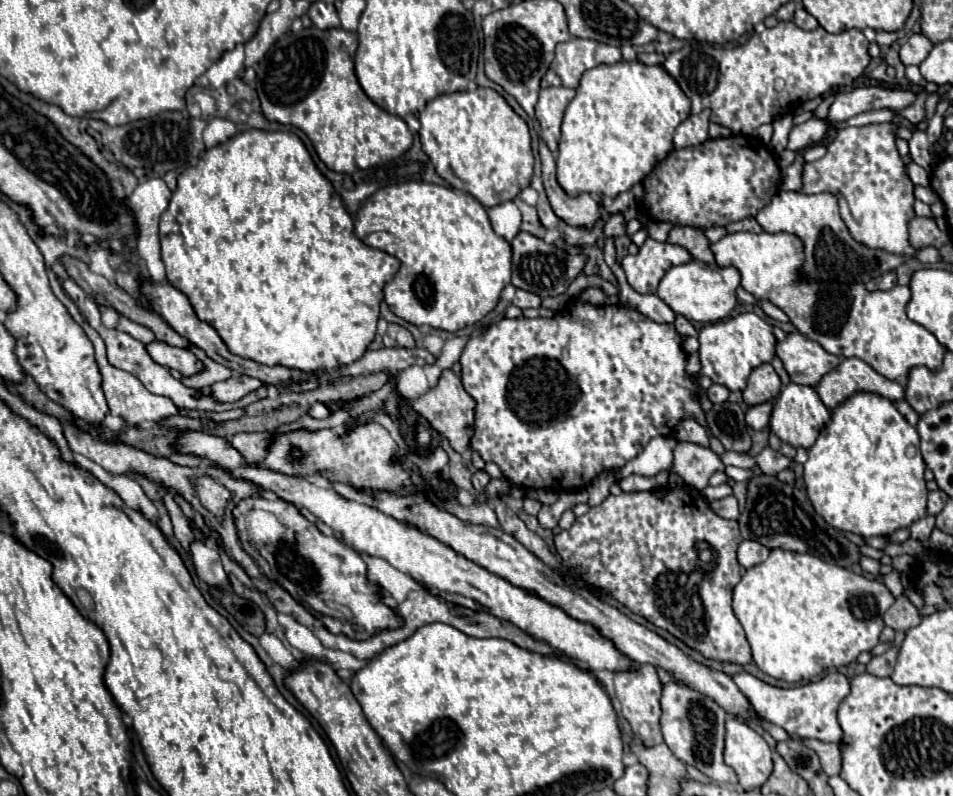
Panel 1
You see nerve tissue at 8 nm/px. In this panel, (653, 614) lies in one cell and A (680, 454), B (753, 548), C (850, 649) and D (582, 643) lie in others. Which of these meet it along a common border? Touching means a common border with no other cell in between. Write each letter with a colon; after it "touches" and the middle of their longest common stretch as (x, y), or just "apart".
A: touches (692, 487)
B: touches (736, 556)
C: touches (737, 618)
D: apart

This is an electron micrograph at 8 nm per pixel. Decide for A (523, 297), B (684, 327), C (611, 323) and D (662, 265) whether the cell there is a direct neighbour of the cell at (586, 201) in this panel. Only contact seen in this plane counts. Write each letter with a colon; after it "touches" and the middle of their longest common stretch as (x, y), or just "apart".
A: apart
B: apart
C: apart
D: apart

